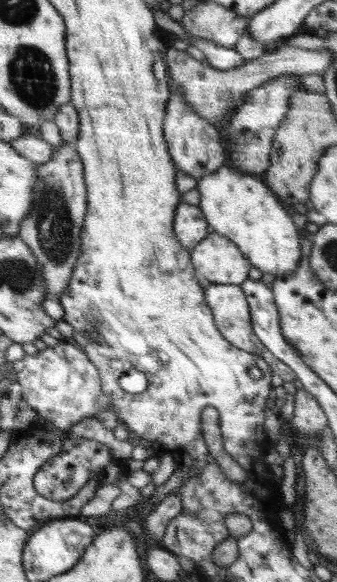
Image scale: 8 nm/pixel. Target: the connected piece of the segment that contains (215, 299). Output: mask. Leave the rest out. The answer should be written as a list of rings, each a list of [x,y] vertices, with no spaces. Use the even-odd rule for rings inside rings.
[[[211,283],[211,285],[206,288],[205,293],[207,302],[213,310],[213,319],[216,320],[216,325],[224,337],[229,339],[229,341],[240,350],[261,355],[261,357],[273,367],[278,382],[294,383],[297,376],[292,372],[292,369],[286,366],[281,360],[278,360],[254,333],[252,312],[249,310],[249,301],[246,298],[244,288],[240,285]]]

